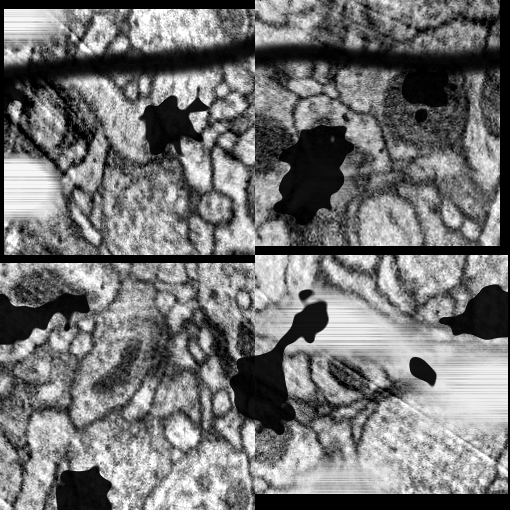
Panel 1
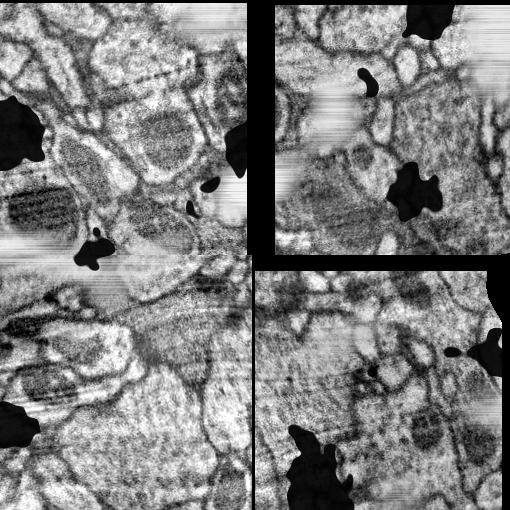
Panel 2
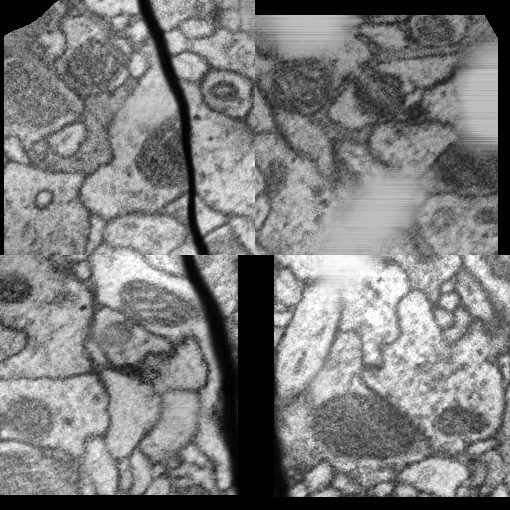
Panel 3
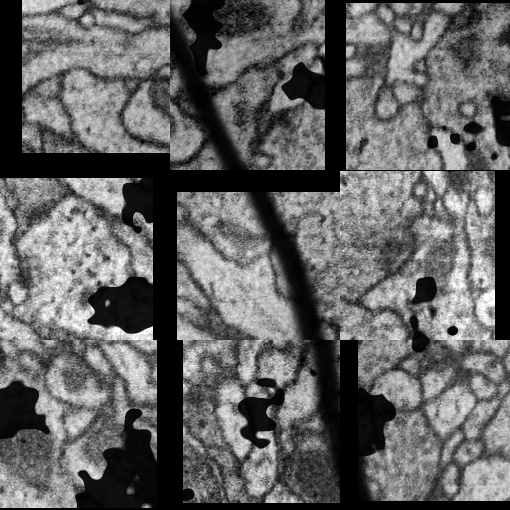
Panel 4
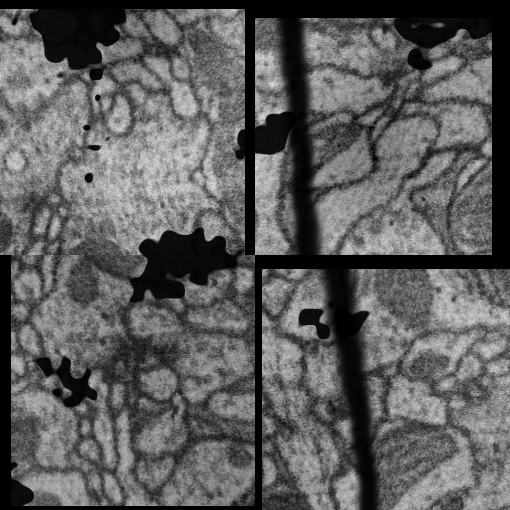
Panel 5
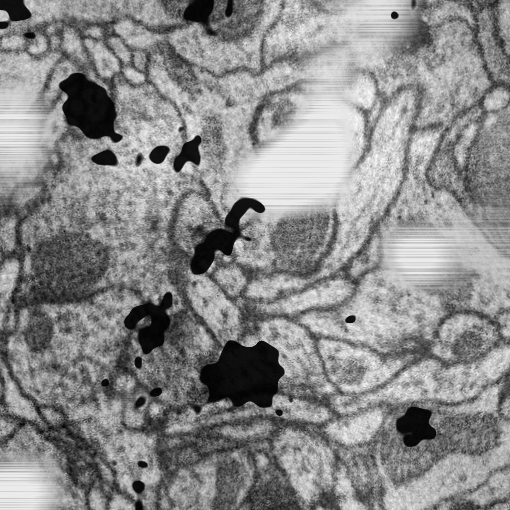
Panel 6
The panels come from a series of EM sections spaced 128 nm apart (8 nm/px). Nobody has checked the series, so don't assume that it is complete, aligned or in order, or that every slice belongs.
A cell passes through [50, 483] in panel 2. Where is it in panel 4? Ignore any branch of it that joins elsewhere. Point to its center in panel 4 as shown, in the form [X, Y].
[148, 268]

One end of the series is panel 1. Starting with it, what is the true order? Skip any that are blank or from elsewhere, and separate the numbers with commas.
1, 2, 4, 5, 6, 3

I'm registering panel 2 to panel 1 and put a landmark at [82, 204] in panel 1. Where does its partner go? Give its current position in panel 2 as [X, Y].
[374, 164]

